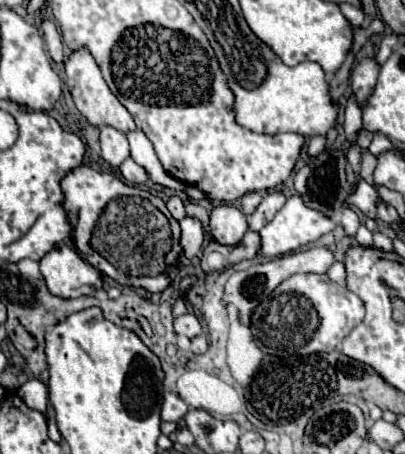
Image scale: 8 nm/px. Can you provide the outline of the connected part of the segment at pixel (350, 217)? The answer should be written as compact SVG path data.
M347 204L347 208L343 210L343 218L341 218L341 226L345 228L345 234L347 234L349 238L355 238L355 234L357 234L357 228L361 226L361 222L359 222L359 218L357 218L355 210L351 208L351 204Z

